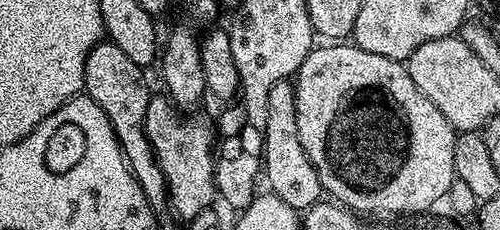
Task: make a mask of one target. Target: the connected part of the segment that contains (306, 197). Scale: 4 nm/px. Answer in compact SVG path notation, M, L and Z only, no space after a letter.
M290 80L272 84L268 96L268 112L264 119L264 182L265 178L270 185L267 186L269 193L284 200L297 212L318 205L324 194L320 176L316 176L316 168L312 168L312 160L308 160L296 132L296 100L294 83Z

